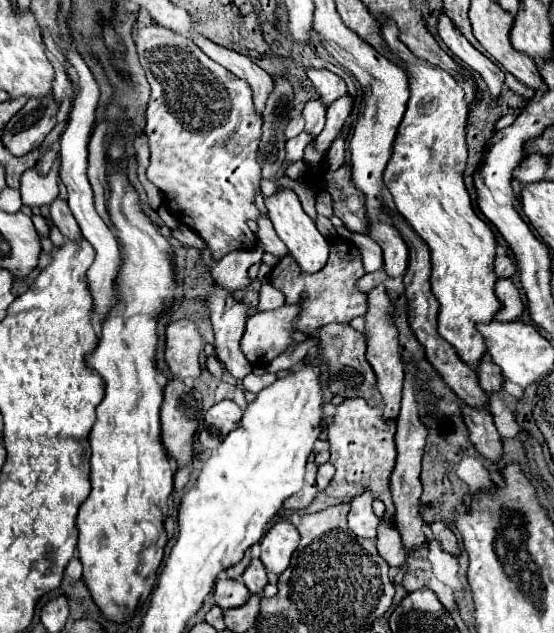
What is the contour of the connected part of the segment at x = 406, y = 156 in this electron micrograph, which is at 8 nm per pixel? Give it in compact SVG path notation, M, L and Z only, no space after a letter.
M380 19L378 23L388 53L402 63L410 85L410 109L406 109L398 127L392 159L384 171L384 183L398 213L430 247L430 285L432 295L438 297L440 303L438 333L458 351L462 361L474 367L486 351L484 339L476 331L476 323L490 323L500 309L500 303L494 295L496 275L492 265L496 239L492 229L474 213L462 181L466 167L464 129L468 119L464 89L450 73L412 55L400 41L396 23L386 19Z

